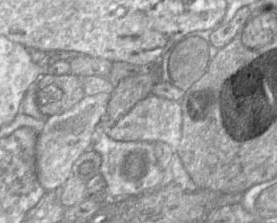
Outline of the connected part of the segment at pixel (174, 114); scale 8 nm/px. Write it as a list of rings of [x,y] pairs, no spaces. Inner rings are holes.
[[[151,94],[138,102],[128,113],[121,117],[108,131],[108,135],[116,141],[164,142],[174,150],[177,150],[182,138],[182,121],[181,102]]]

